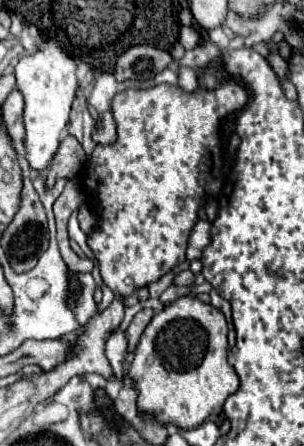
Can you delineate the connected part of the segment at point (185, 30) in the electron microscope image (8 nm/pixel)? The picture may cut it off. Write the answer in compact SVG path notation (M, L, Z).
M181 27L179 41L183 43L185 49L193 49L199 43L199 33L193 27Z

